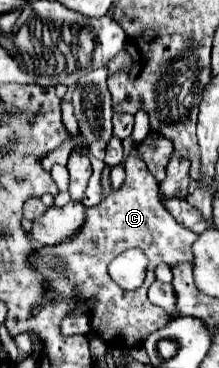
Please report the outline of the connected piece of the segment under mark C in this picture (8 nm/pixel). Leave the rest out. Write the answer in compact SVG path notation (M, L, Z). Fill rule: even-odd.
M136 145L128 155L128 159L124 161L124 169L126 169L124 185L116 193L110 193L98 205L86 209L86 223L80 229L80 233L72 237L68 243L36 251L36 255L32 255L32 265L38 267L38 271L42 271L46 279L46 289L50 293L56 291L60 297L70 299L74 297L74 291L80 291L84 301L94 297L96 303L90 313L92 333L102 337L106 345L132 349L140 347L152 331L164 327L170 321L170 315L162 307L152 305L146 295L150 283L156 281L154 277L156 265L164 261L172 267L174 263L180 261L192 261L192 243L196 237L194 235L190 237L188 229L178 227L178 221L160 201L158 183L148 171L148 167L144 167L144 161L138 159ZM132 247L142 249L150 263L146 283L136 291L126 291L110 279L108 263L116 255Z

